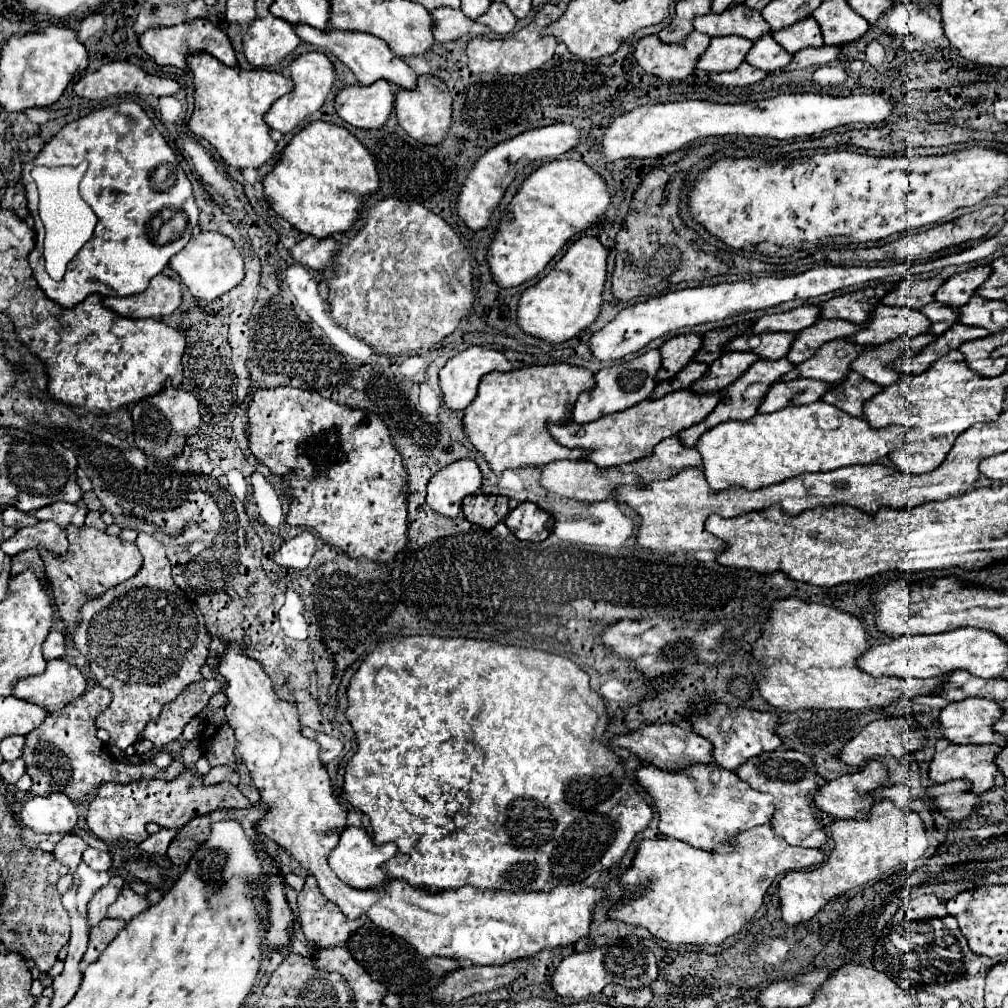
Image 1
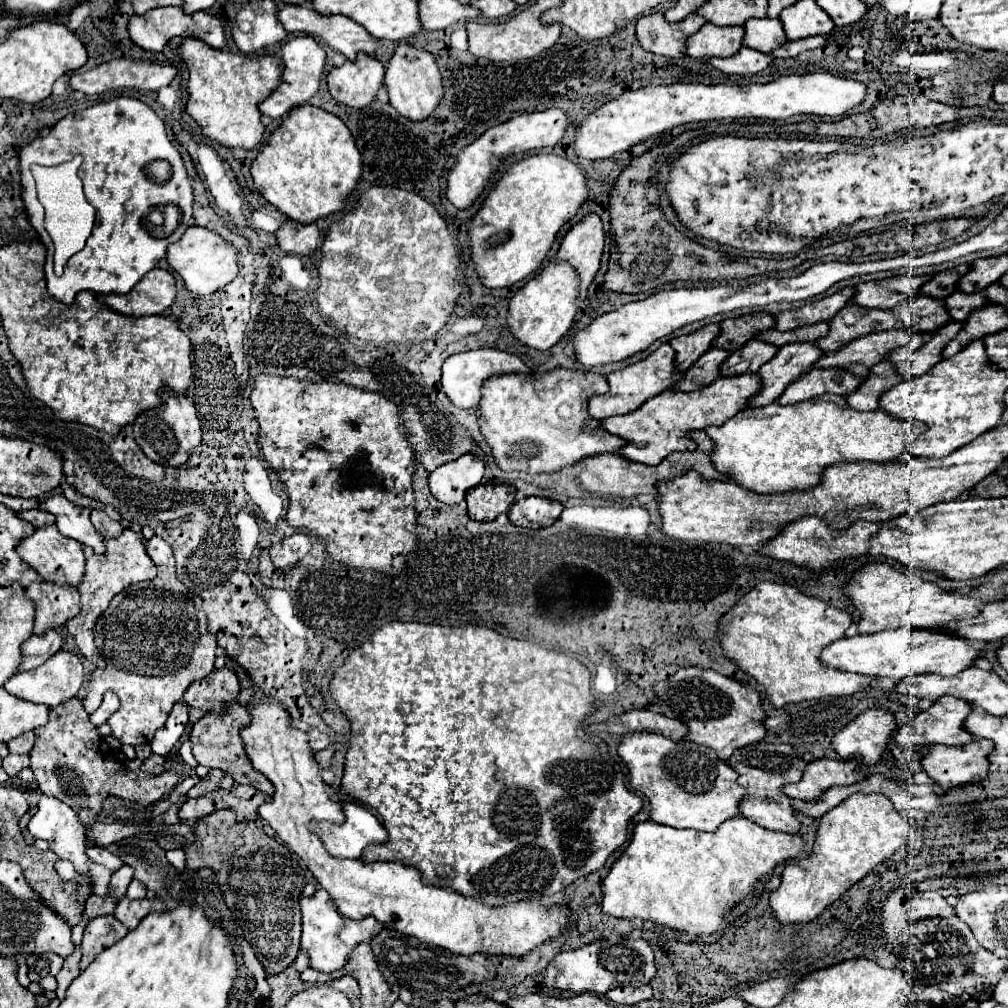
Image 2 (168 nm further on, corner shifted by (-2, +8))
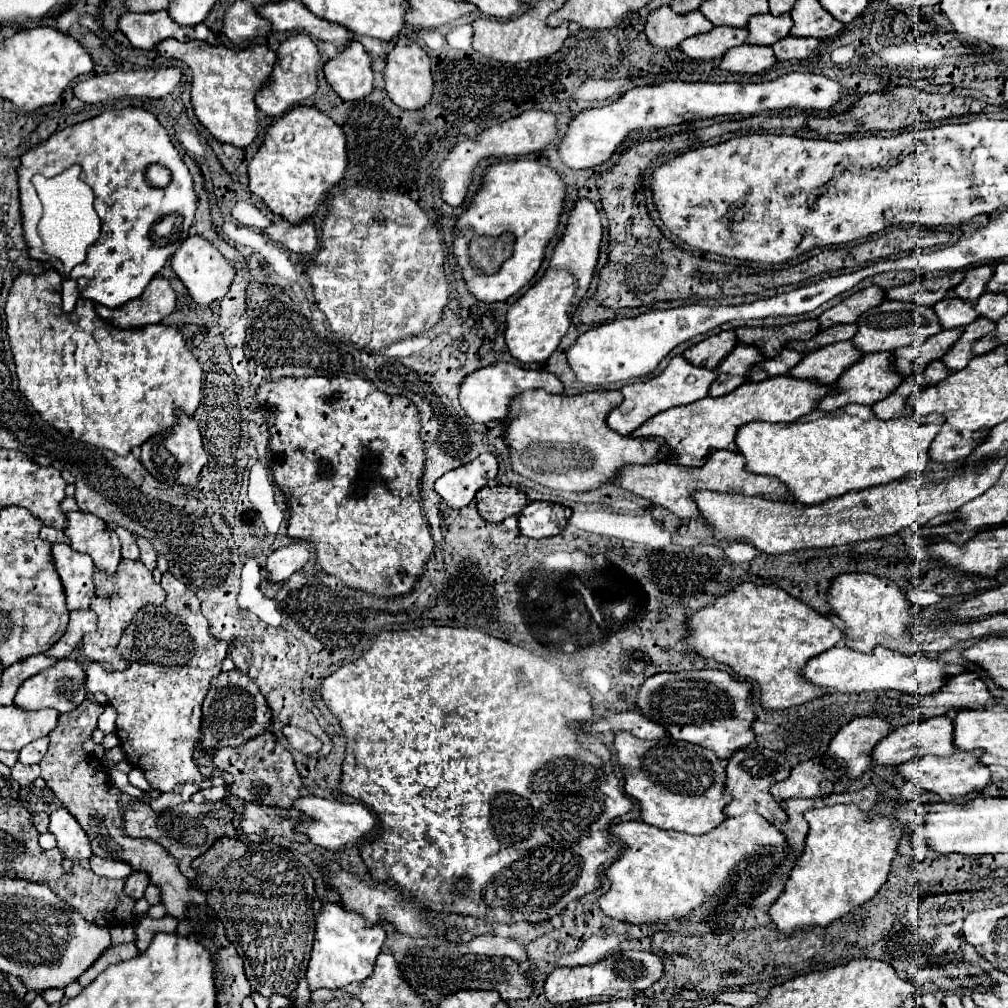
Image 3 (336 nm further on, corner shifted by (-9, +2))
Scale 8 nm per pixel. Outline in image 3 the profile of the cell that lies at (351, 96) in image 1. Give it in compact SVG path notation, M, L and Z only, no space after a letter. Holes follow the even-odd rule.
M352 38L334 58L324 64L324 76L342 100L360 100L374 88L370 56L362 44Z

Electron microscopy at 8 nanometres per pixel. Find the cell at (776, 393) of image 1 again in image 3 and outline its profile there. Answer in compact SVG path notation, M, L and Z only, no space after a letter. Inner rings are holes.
M878 352L878 354L866 354L862 360L858 360L850 370L846 370L838 382L834 384L838 394L830 394L828 398L820 400L820 410L822 412L834 412L838 408L844 408L846 404L866 404L874 406L878 400L886 398L892 394L898 386L902 384L902 376L894 370L894 358L890 358L888 352Z

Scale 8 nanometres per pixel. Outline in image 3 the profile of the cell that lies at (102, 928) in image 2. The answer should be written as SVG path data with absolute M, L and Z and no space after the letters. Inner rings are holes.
M122 944L122 946L110 946L80 978L78 978L78 984L80 986L88 986L106 966L110 964L118 964L118 962L124 962L124 960L130 960L138 954L138 948L134 944Z

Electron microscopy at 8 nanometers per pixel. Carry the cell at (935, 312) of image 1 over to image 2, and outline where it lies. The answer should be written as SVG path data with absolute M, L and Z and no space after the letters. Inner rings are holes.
M955 290L951 298L947 296L945 306L947 306L949 314L953 316L953 320L963 322L963 320L967 320L969 312L973 312L979 306L983 306L985 302L987 302L985 300L985 294L963 294L963 292Z

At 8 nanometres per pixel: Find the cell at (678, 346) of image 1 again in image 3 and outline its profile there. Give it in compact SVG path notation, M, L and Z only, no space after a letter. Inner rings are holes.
M726 330L726 332L720 332L716 336L710 336L710 338L698 342L698 344L690 346L684 352L684 358L688 362L692 362L694 366L716 370L716 366L734 350L736 344L738 344L736 332Z

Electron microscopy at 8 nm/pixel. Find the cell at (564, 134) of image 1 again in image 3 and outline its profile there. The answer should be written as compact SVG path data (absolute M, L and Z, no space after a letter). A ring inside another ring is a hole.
M526 110L526 114L514 116L510 120L498 122L490 126L490 130L484 130L482 134L464 140L456 144L450 154L440 162L438 168L438 178L440 178L440 196L448 206L462 206L468 186L472 182L472 172L478 166L482 158L498 158L498 156L520 156L520 154L530 154L544 150L552 140L556 138L556 116L552 112L542 112L542 110Z

